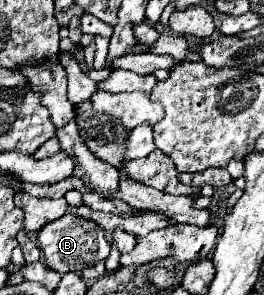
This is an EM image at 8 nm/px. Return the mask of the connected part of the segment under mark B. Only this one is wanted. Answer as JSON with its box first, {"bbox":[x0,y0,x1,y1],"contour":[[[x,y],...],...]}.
{"bbox":[39,214,111,272],"contour":[[[65,214],[55,222],[49,222],[41,228],[39,232],[39,248],[43,252],[43,260],[45,264],[55,270],[55,272],[79,272],[83,268],[89,268],[97,262],[105,262],[111,246],[105,240],[105,232],[101,228],[97,228],[97,224],[89,222],[89,220],[81,220],[73,214]]]}

